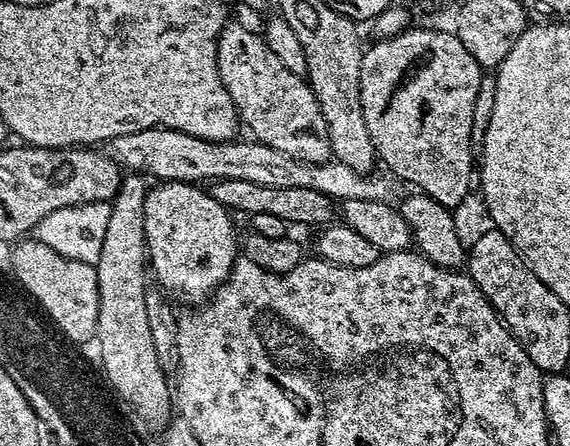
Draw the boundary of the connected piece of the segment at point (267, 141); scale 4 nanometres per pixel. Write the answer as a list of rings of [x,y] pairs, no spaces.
[[[233,21],[219,34],[218,71],[223,86],[233,99],[240,122],[247,125],[250,136],[263,145],[301,162],[323,164],[330,160],[331,144],[311,86],[306,78],[287,70],[281,59],[269,50],[266,40],[255,33]]]

